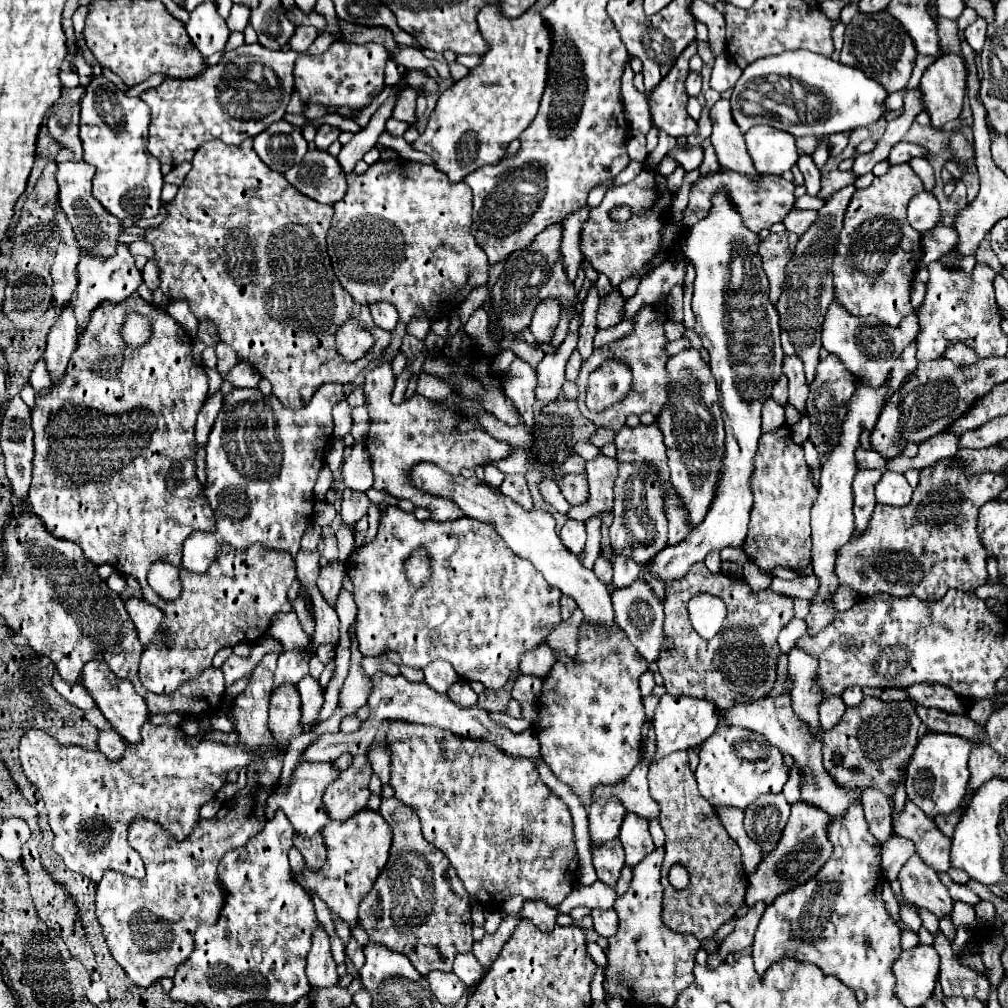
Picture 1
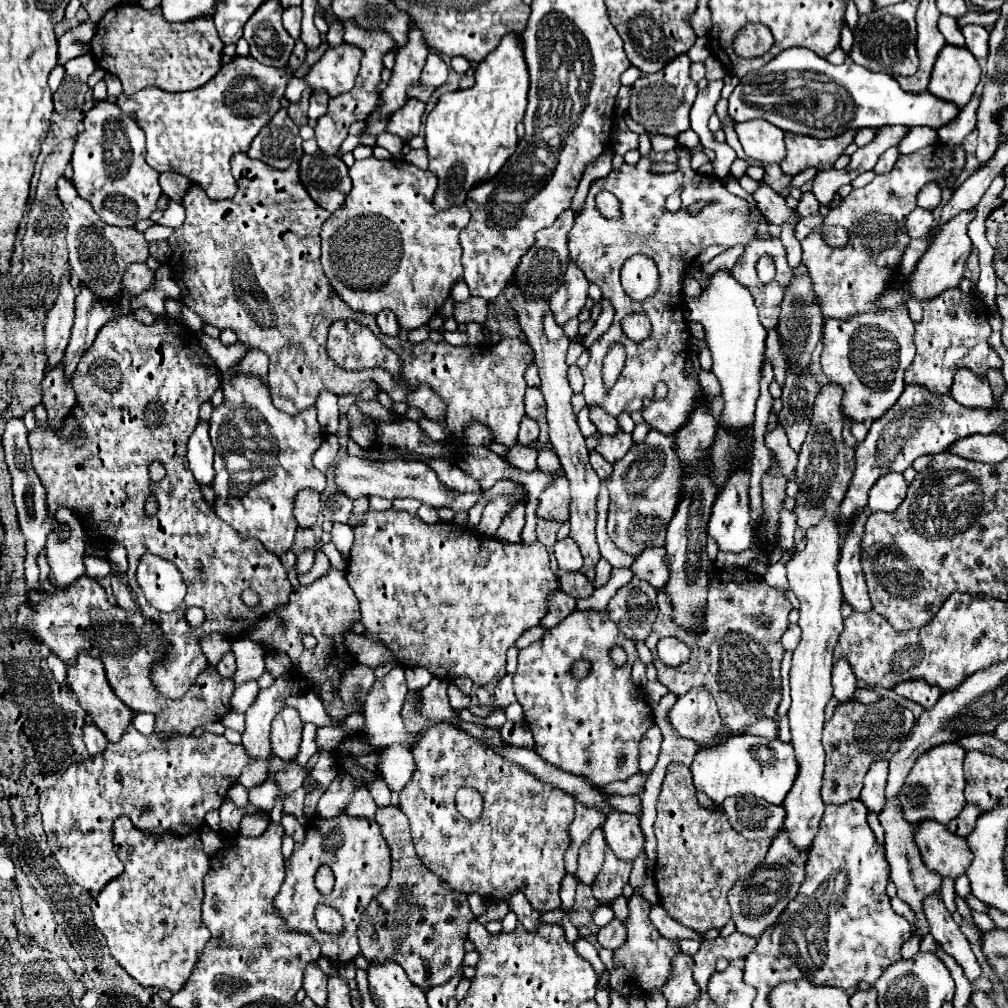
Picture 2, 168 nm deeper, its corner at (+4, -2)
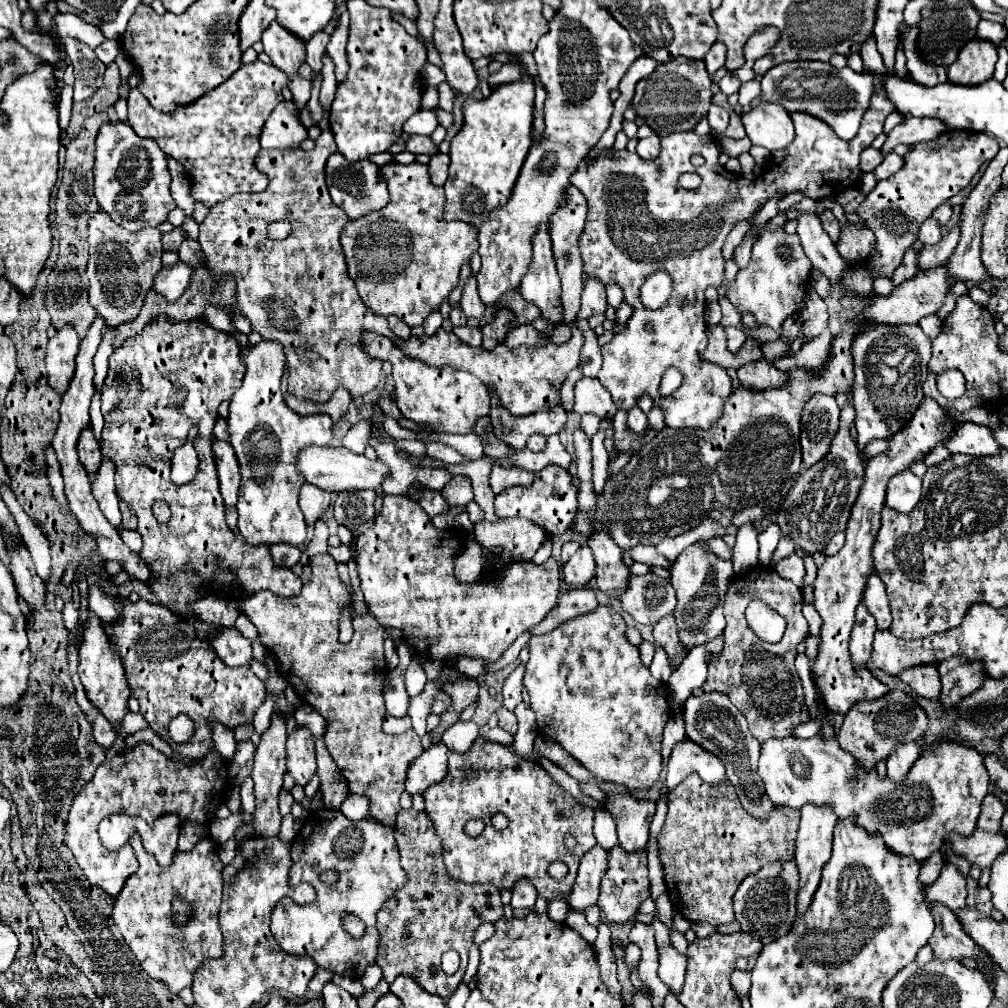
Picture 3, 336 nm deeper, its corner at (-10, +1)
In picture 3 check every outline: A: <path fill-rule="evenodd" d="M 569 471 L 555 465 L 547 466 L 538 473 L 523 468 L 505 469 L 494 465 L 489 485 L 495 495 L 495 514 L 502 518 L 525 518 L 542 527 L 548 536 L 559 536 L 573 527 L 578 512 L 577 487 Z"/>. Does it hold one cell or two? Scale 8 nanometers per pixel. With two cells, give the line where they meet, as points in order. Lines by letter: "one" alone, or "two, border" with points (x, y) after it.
A: two, border (535, 473), (527, 486), (513, 485), (495, 495)

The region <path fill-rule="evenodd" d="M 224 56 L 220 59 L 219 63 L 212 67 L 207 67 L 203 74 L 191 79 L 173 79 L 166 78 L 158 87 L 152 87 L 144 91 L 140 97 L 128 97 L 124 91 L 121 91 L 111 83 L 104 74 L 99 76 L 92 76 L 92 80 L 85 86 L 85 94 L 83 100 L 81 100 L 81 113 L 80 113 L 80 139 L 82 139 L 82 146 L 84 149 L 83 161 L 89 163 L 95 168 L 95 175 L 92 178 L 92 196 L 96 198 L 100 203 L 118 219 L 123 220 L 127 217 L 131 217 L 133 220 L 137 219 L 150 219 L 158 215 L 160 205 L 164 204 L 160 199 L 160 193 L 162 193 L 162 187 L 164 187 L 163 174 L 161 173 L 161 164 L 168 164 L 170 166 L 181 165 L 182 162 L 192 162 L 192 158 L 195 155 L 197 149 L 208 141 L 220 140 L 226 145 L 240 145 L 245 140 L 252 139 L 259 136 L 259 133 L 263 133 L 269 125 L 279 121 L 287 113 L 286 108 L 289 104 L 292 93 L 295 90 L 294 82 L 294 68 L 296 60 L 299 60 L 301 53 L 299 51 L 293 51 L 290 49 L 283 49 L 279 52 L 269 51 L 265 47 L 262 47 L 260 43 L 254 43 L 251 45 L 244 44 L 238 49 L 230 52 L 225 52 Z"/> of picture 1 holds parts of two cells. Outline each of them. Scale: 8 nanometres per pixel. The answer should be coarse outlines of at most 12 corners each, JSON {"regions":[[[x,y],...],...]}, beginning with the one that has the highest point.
{"regions":[[[257,42],[140,95],[147,149],[192,162],[287,113],[301,56]],[[104,74],[81,100],[92,196],[118,219],[158,215],[151,112]]]}

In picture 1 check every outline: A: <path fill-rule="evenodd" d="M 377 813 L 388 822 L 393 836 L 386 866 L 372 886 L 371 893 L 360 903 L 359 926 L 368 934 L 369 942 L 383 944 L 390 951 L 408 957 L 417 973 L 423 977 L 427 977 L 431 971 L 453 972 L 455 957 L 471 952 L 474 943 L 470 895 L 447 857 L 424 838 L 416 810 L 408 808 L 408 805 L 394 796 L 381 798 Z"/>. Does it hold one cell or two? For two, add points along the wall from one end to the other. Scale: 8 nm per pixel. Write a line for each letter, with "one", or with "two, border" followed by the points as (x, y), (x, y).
A: one

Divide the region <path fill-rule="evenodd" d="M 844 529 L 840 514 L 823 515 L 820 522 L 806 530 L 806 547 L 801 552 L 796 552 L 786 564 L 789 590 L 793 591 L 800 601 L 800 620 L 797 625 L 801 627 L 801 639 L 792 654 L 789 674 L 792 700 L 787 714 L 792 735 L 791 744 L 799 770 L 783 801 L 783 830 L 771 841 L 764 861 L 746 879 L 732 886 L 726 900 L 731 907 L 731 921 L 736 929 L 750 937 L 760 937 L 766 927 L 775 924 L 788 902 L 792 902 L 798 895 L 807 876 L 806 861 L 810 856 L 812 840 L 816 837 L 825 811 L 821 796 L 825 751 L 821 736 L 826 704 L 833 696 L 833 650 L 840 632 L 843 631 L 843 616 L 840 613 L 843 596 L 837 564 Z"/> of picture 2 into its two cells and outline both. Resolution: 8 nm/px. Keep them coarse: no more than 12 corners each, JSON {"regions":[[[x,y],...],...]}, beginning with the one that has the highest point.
{"regions":[[[840,514],[786,564],[801,639],[787,714],[799,770],[783,830],[811,848],[825,811],[821,736],[843,596]],[[780,830],[729,891],[731,921],[758,938],[804,883],[809,850]]]}

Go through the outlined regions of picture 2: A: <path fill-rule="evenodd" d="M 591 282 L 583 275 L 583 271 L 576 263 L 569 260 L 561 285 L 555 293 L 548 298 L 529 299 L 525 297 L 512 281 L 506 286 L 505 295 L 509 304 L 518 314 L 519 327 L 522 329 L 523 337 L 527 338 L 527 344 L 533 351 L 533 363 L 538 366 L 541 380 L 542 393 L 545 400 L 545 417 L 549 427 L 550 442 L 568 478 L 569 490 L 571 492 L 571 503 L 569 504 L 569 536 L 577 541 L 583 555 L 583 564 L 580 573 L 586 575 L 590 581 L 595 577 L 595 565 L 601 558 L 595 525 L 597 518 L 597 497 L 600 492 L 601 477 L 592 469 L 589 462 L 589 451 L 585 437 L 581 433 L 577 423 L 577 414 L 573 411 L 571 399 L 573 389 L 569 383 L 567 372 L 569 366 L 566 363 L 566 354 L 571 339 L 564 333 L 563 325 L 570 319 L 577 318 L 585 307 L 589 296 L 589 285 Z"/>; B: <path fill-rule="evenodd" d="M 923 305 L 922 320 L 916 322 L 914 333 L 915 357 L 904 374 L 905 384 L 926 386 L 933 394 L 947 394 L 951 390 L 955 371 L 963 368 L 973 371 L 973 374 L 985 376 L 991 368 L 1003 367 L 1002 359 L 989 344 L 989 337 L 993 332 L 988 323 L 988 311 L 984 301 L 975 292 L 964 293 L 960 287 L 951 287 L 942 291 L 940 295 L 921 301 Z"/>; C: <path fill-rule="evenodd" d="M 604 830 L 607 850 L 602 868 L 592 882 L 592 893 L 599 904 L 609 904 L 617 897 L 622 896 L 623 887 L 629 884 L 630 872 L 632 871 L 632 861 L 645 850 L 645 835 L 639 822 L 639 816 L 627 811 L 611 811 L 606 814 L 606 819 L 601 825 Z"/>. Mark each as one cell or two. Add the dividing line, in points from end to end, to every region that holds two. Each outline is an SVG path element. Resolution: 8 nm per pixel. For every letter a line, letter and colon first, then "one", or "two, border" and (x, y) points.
A: two, border (548, 299), (549, 310), (554, 320), (562, 326)
B: one
C: two, border (608, 849), (618, 858), (631, 862)

